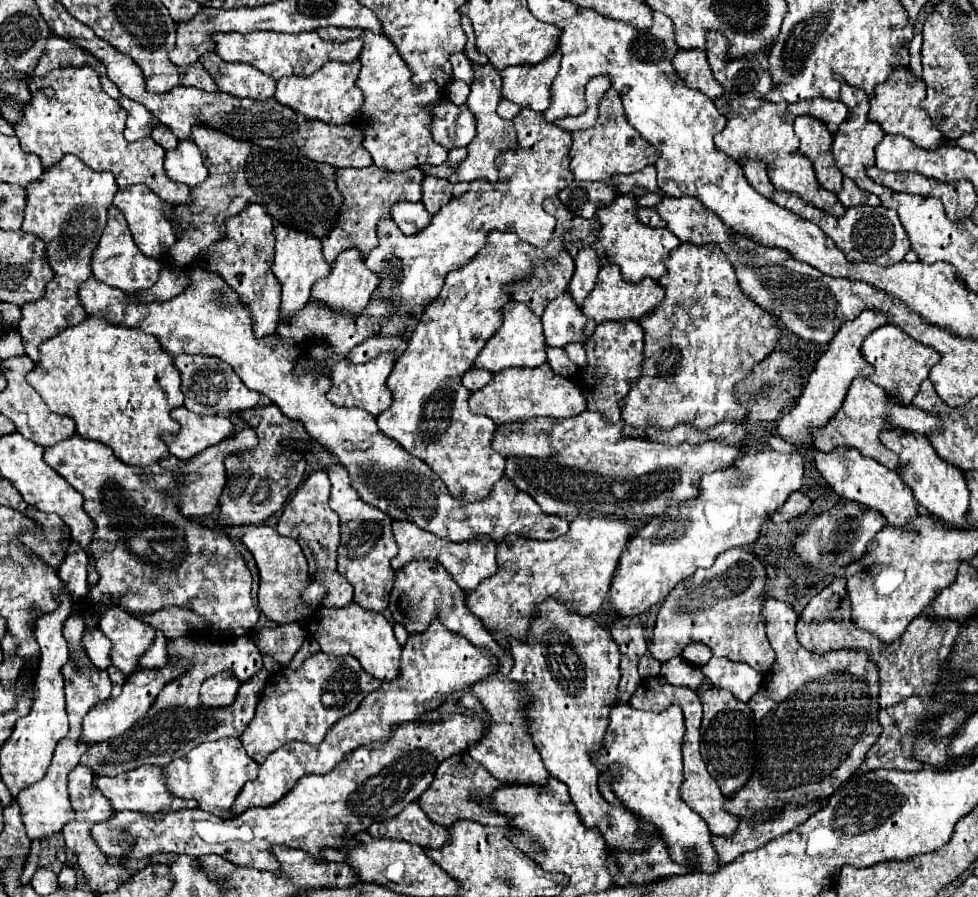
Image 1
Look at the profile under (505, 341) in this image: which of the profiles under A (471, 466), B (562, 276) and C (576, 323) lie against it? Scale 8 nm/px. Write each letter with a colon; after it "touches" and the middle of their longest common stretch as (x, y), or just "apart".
A: touches (493, 334)
B: touches (527, 307)
C: touches (542, 331)

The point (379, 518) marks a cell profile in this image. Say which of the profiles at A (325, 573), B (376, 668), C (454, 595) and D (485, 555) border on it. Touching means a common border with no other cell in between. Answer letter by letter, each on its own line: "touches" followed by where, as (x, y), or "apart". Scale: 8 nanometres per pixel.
A: touches (340, 536)
B: touches (365, 609)
C: touches (392, 588)
D: touches (397, 545)

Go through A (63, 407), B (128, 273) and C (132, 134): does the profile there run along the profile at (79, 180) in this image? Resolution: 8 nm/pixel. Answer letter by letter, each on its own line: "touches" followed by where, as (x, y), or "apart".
A: touches (56, 335)
B: touches (99, 240)
C: apart

